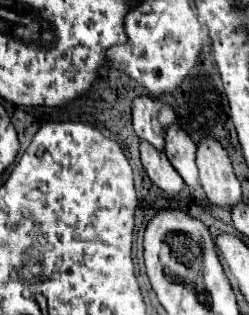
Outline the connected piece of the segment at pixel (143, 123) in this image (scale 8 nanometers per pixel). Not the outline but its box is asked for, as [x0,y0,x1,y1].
[132,95,176,149]

